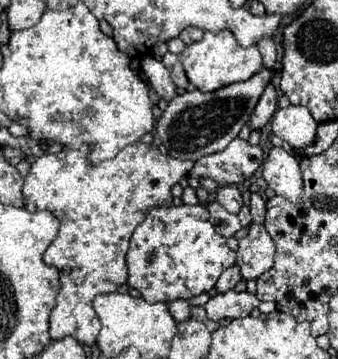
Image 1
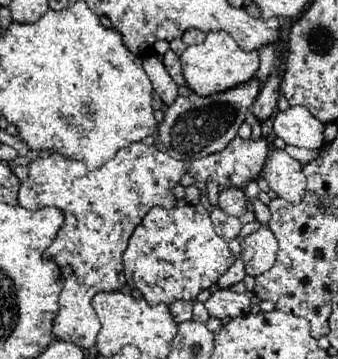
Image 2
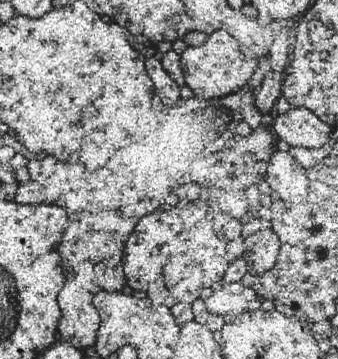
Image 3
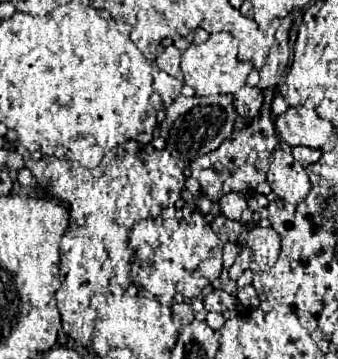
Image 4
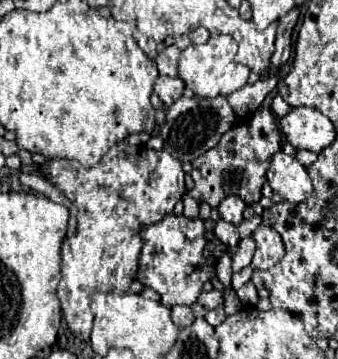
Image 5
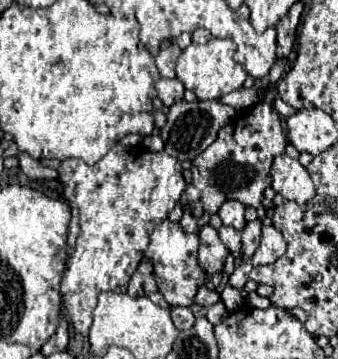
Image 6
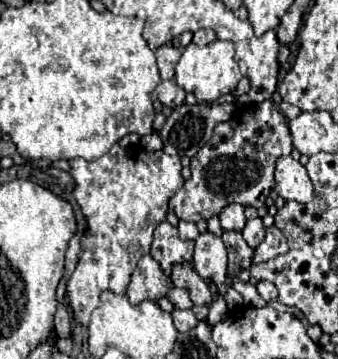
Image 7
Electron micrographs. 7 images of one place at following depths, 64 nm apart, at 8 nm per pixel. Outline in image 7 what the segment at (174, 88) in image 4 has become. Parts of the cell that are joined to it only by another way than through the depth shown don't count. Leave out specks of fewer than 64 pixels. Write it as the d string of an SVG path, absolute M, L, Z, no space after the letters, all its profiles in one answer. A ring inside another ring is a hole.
M162 80L156 86L156 94L158 94L158 100L168 108L176 108L184 104L184 96L186 96L186 92L174 80Z

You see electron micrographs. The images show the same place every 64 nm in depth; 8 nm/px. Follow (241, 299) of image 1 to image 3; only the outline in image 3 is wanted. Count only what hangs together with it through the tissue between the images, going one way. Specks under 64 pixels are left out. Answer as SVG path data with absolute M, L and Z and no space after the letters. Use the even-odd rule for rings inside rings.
M214 290L206 300L206 310L210 314L218 314L218 316L224 316L224 314L240 314L246 310L246 302L242 300L240 294L228 294L228 292L222 292L222 290Z

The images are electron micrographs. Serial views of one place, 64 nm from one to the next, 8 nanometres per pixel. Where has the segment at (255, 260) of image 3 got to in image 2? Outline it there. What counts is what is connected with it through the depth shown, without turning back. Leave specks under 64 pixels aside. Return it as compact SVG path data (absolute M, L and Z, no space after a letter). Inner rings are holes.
M266 226L242 238L240 244L242 244L240 260L244 260L248 276L258 276L274 266L278 244L274 234Z

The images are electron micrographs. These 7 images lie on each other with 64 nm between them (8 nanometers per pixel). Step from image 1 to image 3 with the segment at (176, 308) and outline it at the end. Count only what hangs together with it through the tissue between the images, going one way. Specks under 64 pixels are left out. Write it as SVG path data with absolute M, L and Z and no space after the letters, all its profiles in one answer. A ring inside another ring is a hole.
M176 302L170 308L170 312L172 312L172 316L174 316L174 320L176 320L178 326L182 326L182 324L186 324L186 322L192 320L192 306L186 304L186 302Z

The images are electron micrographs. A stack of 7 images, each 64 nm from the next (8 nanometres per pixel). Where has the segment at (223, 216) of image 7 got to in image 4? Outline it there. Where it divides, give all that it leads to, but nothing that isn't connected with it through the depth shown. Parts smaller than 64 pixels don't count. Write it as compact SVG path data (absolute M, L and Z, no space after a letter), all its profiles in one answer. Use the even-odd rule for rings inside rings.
M230 192L230 194L224 194L220 200L218 200L218 206L220 206L220 212L230 218L230 220L240 220L242 212L248 208L246 206L246 198L238 192Z

